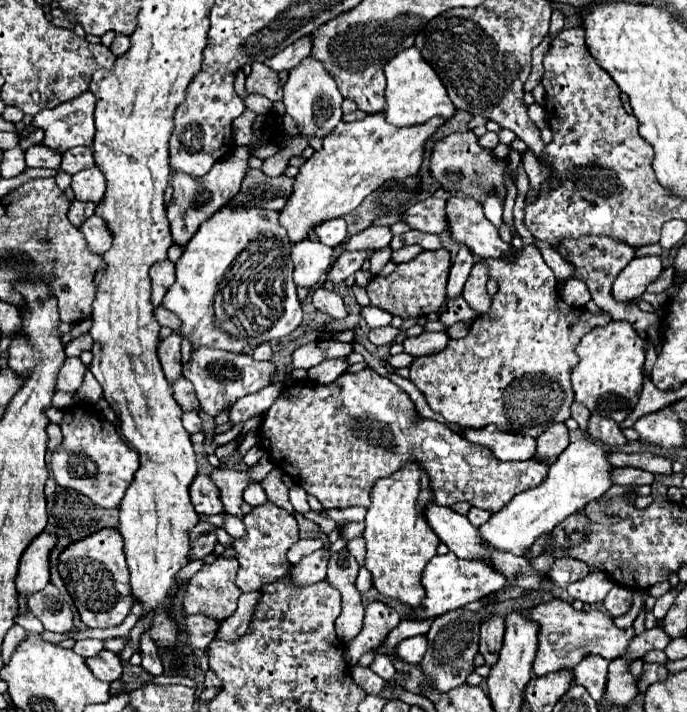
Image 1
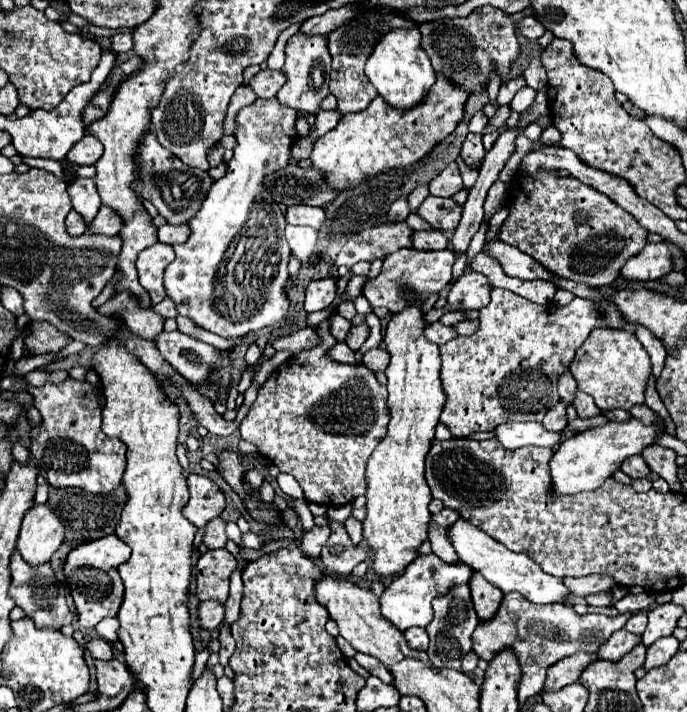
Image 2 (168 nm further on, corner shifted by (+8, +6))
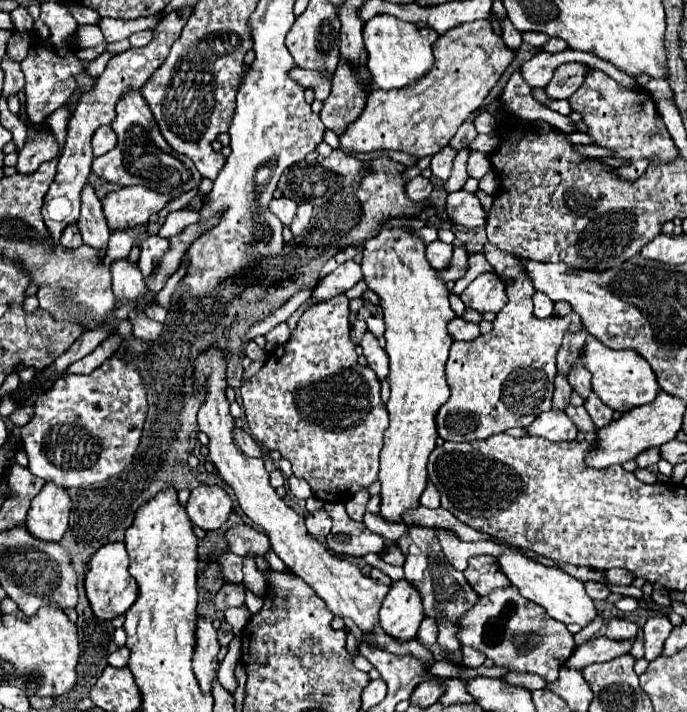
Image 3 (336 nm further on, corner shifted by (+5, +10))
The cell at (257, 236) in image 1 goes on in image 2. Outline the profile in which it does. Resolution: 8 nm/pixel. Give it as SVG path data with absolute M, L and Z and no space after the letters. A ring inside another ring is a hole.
M270 98L270 100L256 100L254 104L242 108L236 116L236 122L238 122L238 130L236 130L236 140L238 140L238 146L234 148L234 158L228 162L228 172L224 178L216 180L212 184L212 188L208 190L208 196L202 204L202 208L198 210L198 214L188 222L190 226L190 236L184 244L176 244L174 246L174 252L176 252L176 258L168 264L166 272L164 272L164 288L166 288L166 296L174 300L176 304L176 310L180 316L186 316L190 318L192 322L196 322L200 328L204 330L210 330L222 338L234 338L234 336L242 336L242 334L250 334L250 332L258 332L262 328L268 328L268 326L276 326L276 324L282 324L286 318L288 318L288 308L290 308L290 300L288 300L288 294L286 294L286 284L288 284L288 262L290 262L290 246L284 238L284 226L286 226L286 218L282 214L282 210L278 208L278 204L272 200L272 196L268 196L262 188L262 182L264 182L264 176L270 174L270 172L276 172L280 168L284 168L290 160L290 146L292 142L296 140L296 130L294 130L294 122L296 122L296 110L292 108L286 108L286 106L280 106L280 102L276 98Z

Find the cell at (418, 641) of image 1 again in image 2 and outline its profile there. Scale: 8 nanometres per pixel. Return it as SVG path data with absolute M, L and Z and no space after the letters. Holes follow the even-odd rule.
M424 628L404 630L404 638L412 650L428 650L428 634Z

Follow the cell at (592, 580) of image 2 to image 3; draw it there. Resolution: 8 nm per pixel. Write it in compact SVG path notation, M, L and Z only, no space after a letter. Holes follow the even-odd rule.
M611 568L611 570L605 572L605 576L611 584L617 584L617 586L629 586L635 580L635 576L629 570L623 570L623 568Z

